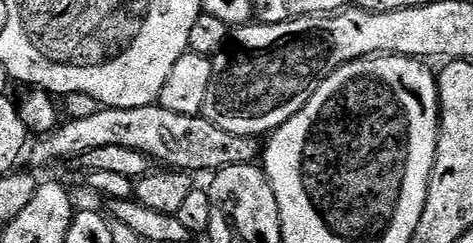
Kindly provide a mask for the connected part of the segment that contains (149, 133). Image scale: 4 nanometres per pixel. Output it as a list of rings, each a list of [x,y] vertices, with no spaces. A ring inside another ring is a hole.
[[[159,104],[142,108],[96,108],[93,114],[84,114],[69,122],[61,121],[49,134],[39,135],[27,151],[26,162],[32,166],[48,166],[58,158],[79,160],[94,148],[110,148],[110,144],[118,144],[118,148],[134,148],[174,170],[215,172],[234,164],[255,163],[262,154],[261,143],[256,142],[259,141],[255,137],[222,132],[218,124],[200,114],[170,112],[170,108]]]

